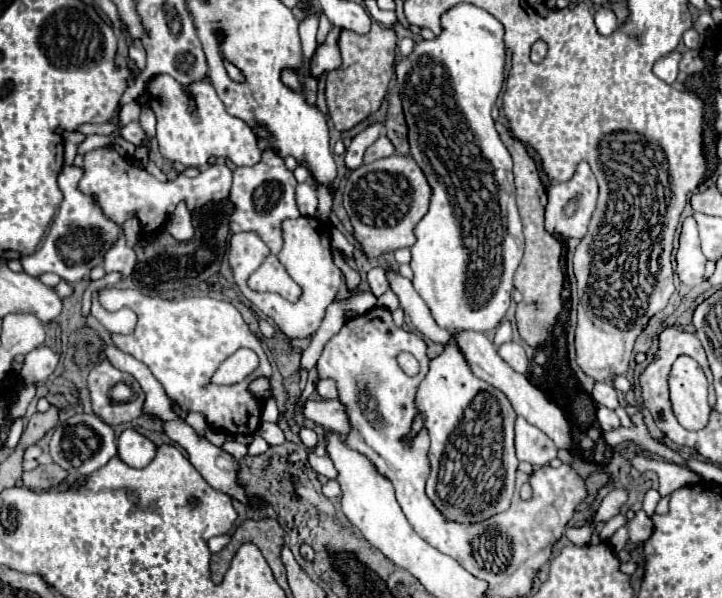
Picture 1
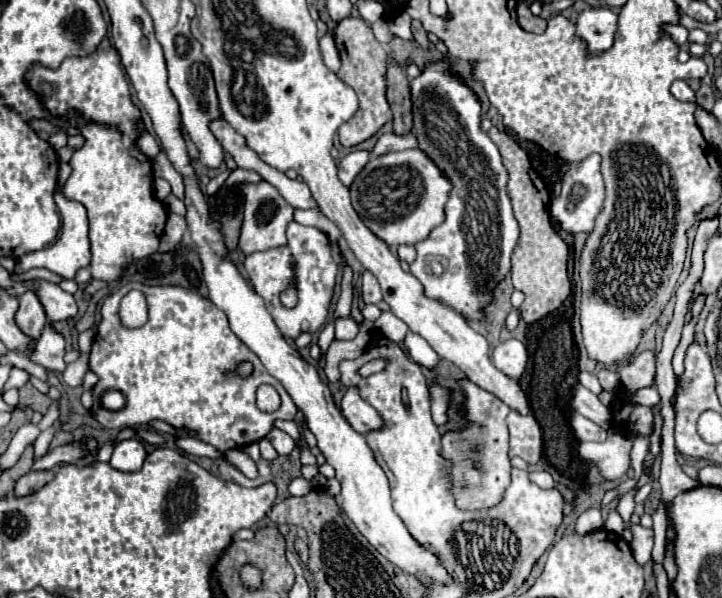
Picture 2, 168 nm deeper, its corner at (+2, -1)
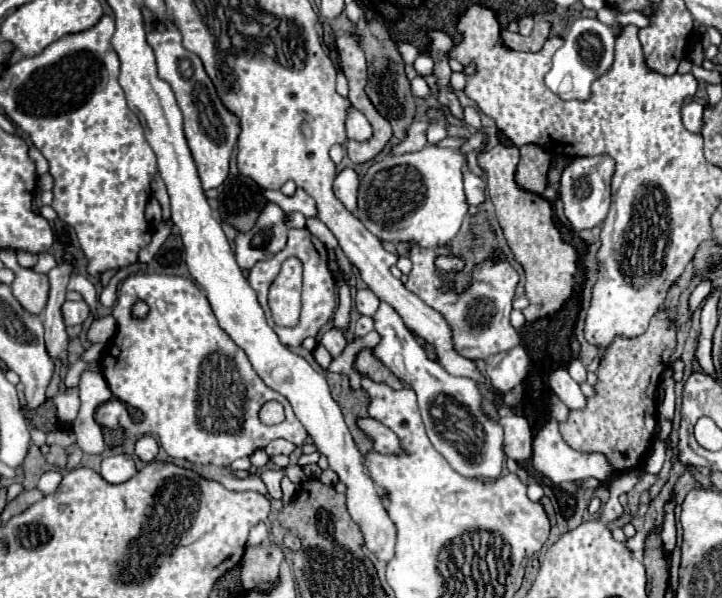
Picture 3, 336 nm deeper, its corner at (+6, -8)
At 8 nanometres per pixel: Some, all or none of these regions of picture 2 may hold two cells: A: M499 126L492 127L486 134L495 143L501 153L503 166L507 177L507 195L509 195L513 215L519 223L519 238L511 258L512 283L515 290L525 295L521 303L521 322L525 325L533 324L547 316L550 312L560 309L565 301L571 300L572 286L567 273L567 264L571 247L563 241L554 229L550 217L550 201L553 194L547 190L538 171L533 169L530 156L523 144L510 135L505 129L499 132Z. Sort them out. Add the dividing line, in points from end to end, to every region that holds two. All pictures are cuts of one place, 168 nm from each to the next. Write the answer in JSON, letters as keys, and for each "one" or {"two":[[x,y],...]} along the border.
{"A":"one"}

